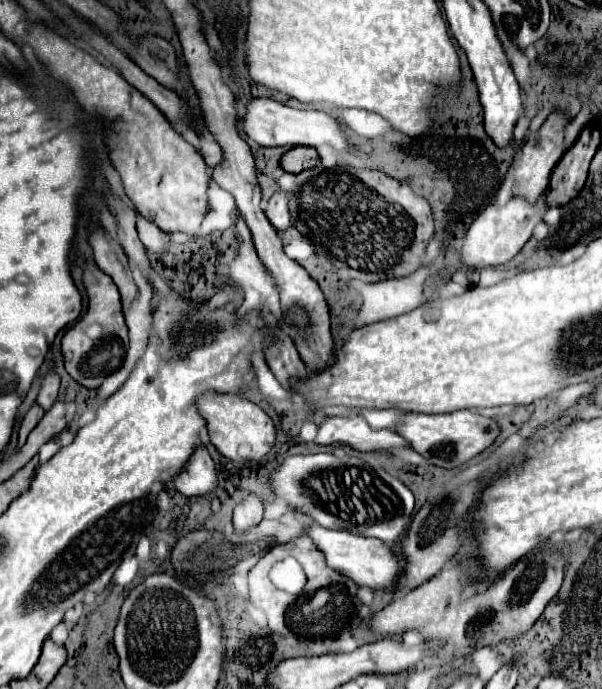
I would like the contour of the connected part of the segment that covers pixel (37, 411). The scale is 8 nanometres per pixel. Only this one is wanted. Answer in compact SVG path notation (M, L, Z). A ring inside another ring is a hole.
M33 404L33 408L25 414L25 418L23 418L23 422L21 422L21 428L19 428L19 442L17 442L17 450L25 444L29 432L39 424L39 420L43 418L43 414L45 414L43 408L39 408L37 404Z

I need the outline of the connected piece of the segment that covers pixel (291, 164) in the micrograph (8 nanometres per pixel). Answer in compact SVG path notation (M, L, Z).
M297 146L297 148L291 148L287 154L283 154L281 166L283 166L283 170L287 170L291 174L299 174L303 170L315 168L317 160L319 160L319 154L315 148Z

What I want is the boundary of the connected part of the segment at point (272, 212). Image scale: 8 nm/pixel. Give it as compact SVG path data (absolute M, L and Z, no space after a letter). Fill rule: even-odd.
M275 192L273 196L271 196L271 200L269 200L269 204L267 204L267 210L265 210L265 214L267 214L267 218L269 218L269 222L277 228L277 230L285 230L289 224L291 224L291 220L289 220L289 198L287 198L287 194L285 192Z

